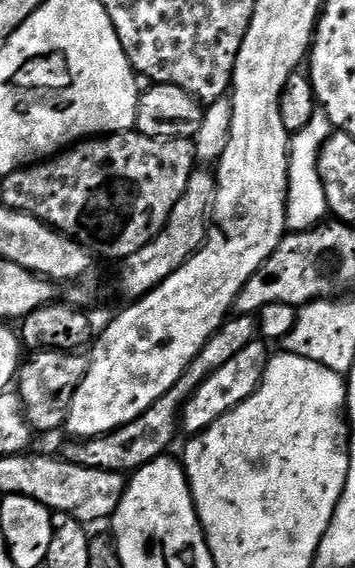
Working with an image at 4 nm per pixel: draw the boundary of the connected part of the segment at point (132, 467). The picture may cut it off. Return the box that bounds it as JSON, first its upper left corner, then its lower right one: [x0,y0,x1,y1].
[63,315,258,474]

